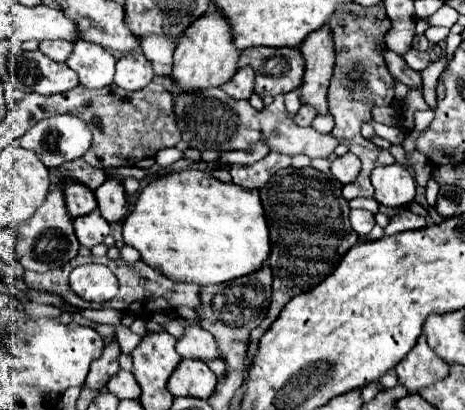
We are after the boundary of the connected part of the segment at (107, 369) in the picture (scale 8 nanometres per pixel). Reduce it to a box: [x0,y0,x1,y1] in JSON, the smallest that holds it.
[84,344,120,392]

